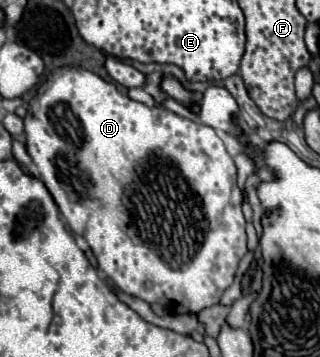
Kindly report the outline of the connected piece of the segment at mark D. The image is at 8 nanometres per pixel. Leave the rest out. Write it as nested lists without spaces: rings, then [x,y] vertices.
[[[58,67],[54,69],[44,85],[38,91],[38,105],[24,117],[26,127],[26,149],[32,161],[38,167],[38,175],[48,187],[50,195],[58,203],[64,221],[72,229],[74,235],[80,235],[90,245],[100,269],[106,271],[108,277],[114,279],[120,291],[138,297],[146,303],[162,303],[174,305],[182,303],[190,313],[200,313],[206,307],[218,305],[222,293],[232,285],[236,267],[240,259],[246,255],[246,221],[242,215],[242,193],[236,185],[236,165],[232,157],[226,153],[224,143],[208,125],[198,125],[190,119],[182,119],[164,107],[146,107],[138,101],[132,101],[128,95],[118,93],[114,83],[100,79],[96,73],[86,71],[82,67]]]

